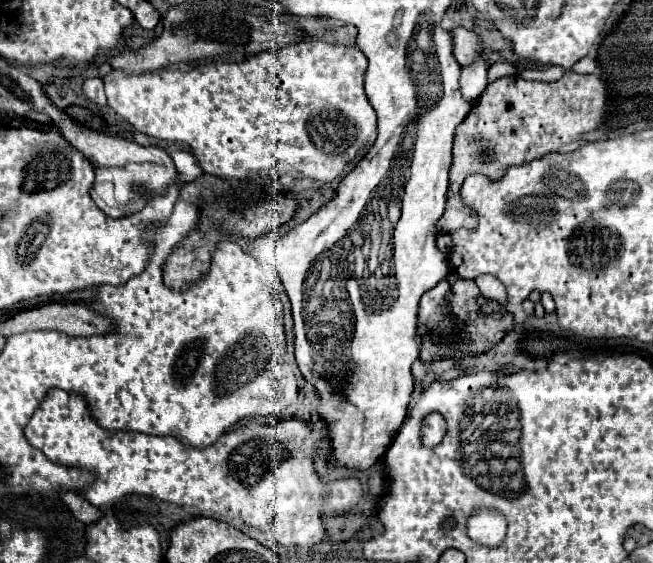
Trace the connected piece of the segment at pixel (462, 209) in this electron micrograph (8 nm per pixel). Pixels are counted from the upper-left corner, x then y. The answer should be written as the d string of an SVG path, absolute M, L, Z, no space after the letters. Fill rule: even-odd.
M566 72L558 82L526 82L520 76L504 76L490 82L480 94L470 114L456 128L452 148L450 186L446 208L436 224L438 234L450 234L458 228L474 230L478 226L476 212L464 204L460 186L472 174L484 174L500 180L508 166L542 158L558 150L562 144L580 140L584 134L600 128L606 114L606 84L596 74Z

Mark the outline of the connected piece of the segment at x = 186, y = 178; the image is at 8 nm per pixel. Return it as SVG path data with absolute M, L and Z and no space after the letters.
M174 152L174 154L172 154L172 160L174 160L174 164L176 164L180 182L184 182L184 184L194 182L194 180L198 180L198 178L204 174L202 168L198 166L196 158L194 158L190 152Z

